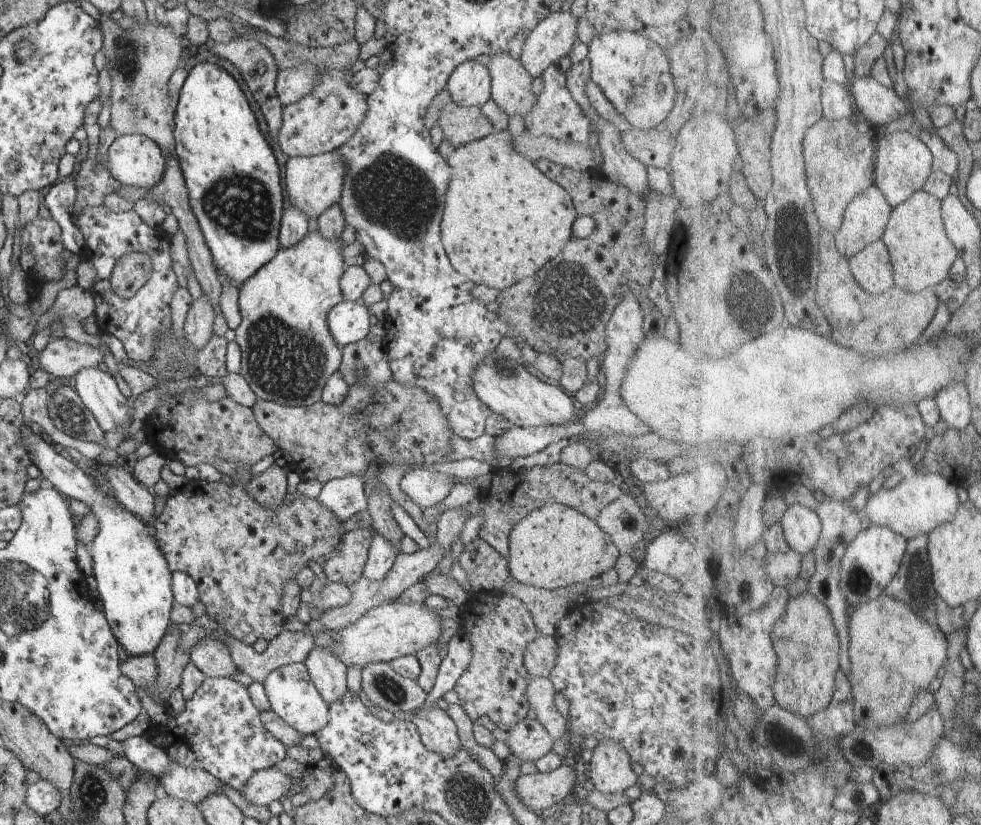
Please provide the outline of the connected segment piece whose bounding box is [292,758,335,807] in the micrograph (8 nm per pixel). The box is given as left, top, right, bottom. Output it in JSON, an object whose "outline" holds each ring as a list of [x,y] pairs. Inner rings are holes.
{"outline":[[[324,758],[310,768],[312,770],[302,777],[303,784],[307,786],[306,790],[298,791],[292,799],[293,805],[296,807],[322,798],[335,784],[333,778],[335,769],[328,759]]]}

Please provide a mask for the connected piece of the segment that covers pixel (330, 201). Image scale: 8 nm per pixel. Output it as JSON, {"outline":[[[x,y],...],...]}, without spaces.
{"outline":[[[338,150],[309,157],[291,157],[286,163],[286,190],[295,209],[310,218],[318,218],[341,199],[347,167]]]}

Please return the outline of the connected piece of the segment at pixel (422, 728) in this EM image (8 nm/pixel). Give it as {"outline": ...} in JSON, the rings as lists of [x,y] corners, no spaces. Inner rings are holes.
{"outline":[[[437,706],[418,707],[412,722],[417,726],[422,742],[442,756],[452,756],[462,744],[454,720]]]}

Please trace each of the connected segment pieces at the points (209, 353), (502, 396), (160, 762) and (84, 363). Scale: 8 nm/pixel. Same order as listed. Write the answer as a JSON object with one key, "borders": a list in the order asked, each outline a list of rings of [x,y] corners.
{"borders":[[[[214,335],[210,337],[208,344],[198,350],[195,356],[195,365],[200,374],[205,374],[214,378],[214,376],[223,377],[226,373],[226,354],[227,341],[224,336]]],[[[503,349],[489,352],[476,366],[472,375],[472,386],[476,396],[492,412],[504,416],[519,427],[562,425],[574,422],[574,398],[560,388],[542,382],[526,371],[524,363],[510,359]]],[[[129,737],[122,744],[123,756],[142,772],[160,778],[171,769],[167,753],[154,746],[147,737]]],[[[52,339],[39,354],[39,368],[52,375],[71,381],[77,372],[97,367],[104,355],[99,347],[91,343],[79,343],[74,339]]]]}

